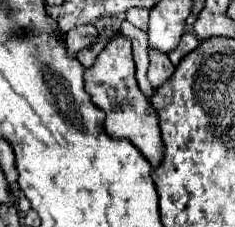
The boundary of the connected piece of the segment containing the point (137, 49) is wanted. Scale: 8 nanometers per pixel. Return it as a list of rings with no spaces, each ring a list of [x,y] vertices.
[[[123,21],[121,23],[121,31],[131,39],[133,43],[133,59],[135,59],[135,79],[139,83],[139,89],[143,91],[145,97],[151,97],[153,87],[147,79],[147,65],[149,65],[149,57],[147,57],[147,33],[137,29],[135,25]]]

